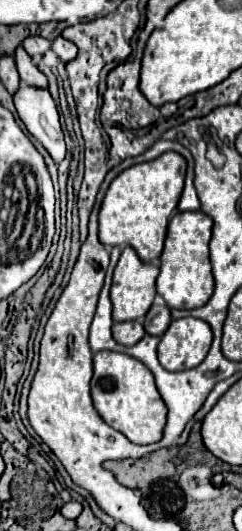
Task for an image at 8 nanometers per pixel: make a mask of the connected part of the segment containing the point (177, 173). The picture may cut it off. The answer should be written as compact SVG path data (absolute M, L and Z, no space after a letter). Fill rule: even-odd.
M177 152L123 170L109 186L99 210L99 240L107 246L131 246L143 262L161 256L167 224L183 192L187 162Z

